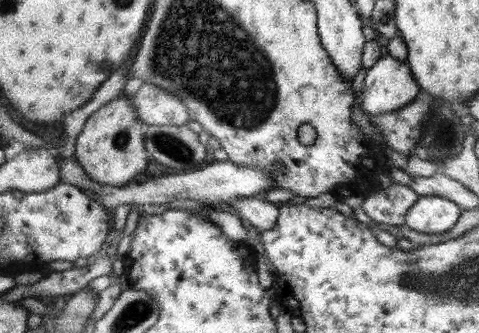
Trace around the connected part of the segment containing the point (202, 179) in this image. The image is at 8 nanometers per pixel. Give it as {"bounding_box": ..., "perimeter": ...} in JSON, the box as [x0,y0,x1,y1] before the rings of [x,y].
{"bounding_box":[60,157,274,211],"perimeter":[[[74,157],[61,159],[60,181],[66,181],[80,190],[90,194],[96,199],[107,211],[117,209],[119,205],[138,204],[145,205],[163,205],[175,199],[192,199],[202,201],[214,207],[224,207],[227,203],[238,198],[248,198],[259,193],[260,191],[274,187],[274,181],[264,169],[249,168],[233,164],[231,161],[214,161],[208,163],[204,169],[195,170],[191,173],[179,173],[179,175],[168,175],[165,177],[155,177],[153,181],[134,182],[131,181],[121,187],[113,187],[98,184],[96,181],[90,180],[89,176],[79,167]]]}

